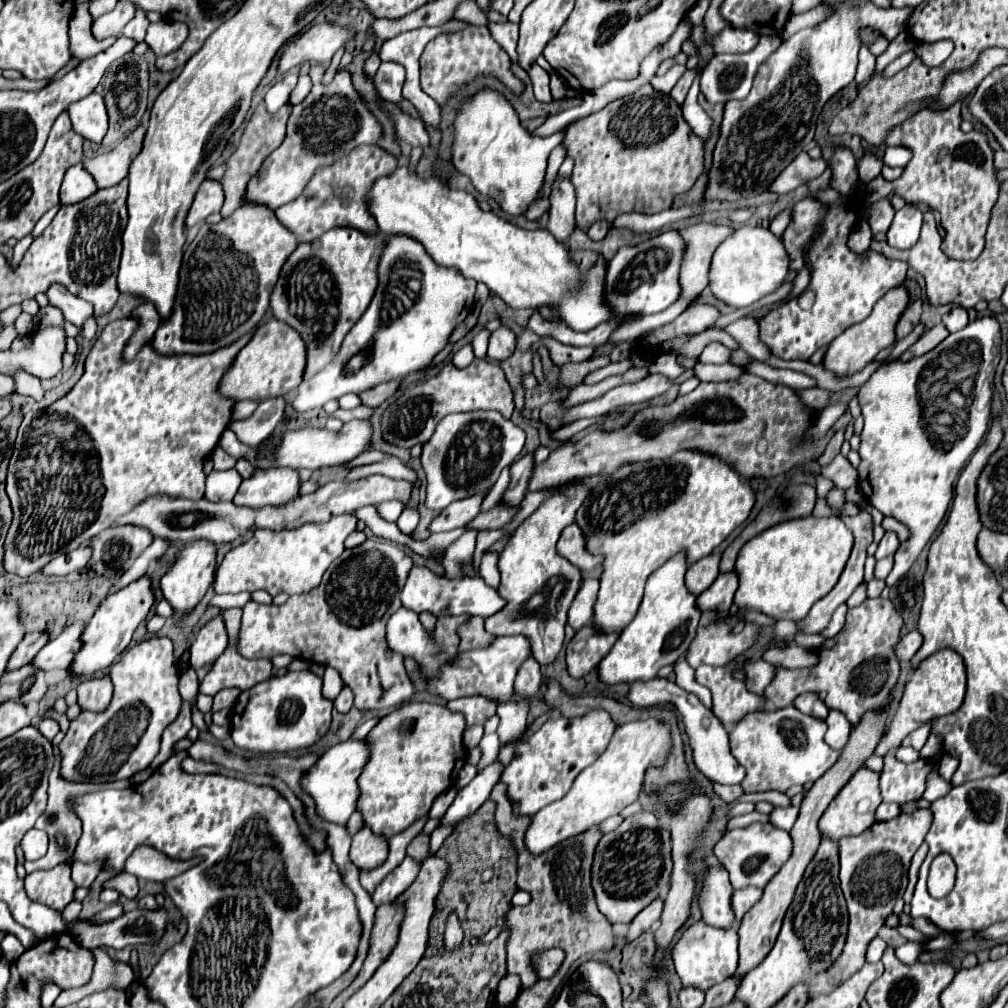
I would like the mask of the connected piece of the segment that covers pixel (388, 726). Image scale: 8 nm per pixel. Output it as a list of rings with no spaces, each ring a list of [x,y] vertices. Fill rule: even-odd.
[[[407,703],[385,715],[367,733],[369,759],[357,779],[357,811],[375,835],[395,837],[413,825],[417,817],[425,817],[431,803],[455,785],[457,773],[465,765],[463,729],[465,719],[461,713],[451,713],[445,705]]]

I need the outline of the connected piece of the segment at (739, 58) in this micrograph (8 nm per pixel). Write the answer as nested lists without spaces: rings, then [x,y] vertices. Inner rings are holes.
[[[761,37],[759,43],[755,45],[755,49],[751,49],[749,53],[715,55],[701,73],[701,93],[705,95],[705,99],[709,103],[725,103],[729,99],[745,99],[749,95],[751,81],[753,81],[753,75],[755,75],[757,67],[777,49],[779,43],[781,41],[777,37],[775,39],[773,37]]]

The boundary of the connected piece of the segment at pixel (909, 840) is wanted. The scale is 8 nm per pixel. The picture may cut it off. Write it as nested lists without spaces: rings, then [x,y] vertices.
[[[917,809],[911,815],[901,813],[891,821],[879,821],[865,833],[855,837],[843,837],[839,841],[839,879],[849,909],[849,937],[837,965],[807,983],[809,995],[825,995],[835,991],[845,979],[849,979],[853,973],[857,973],[857,969],[865,965],[867,945],[877,935],[879,927],[885,923],[885,917],[893,913],[897,897],[903,895],[907,887],[907,871],[911,857],[923,843],[931,819],[933,813],[929,809]]]

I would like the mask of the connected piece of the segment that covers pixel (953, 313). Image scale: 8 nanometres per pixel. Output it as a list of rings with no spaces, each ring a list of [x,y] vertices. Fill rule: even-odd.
[[[953,307],[947,315],[943,315],[943,325],[947,327],[949,333],[963,329],[967,323],[969,323],[969,313],[965,307]]]

